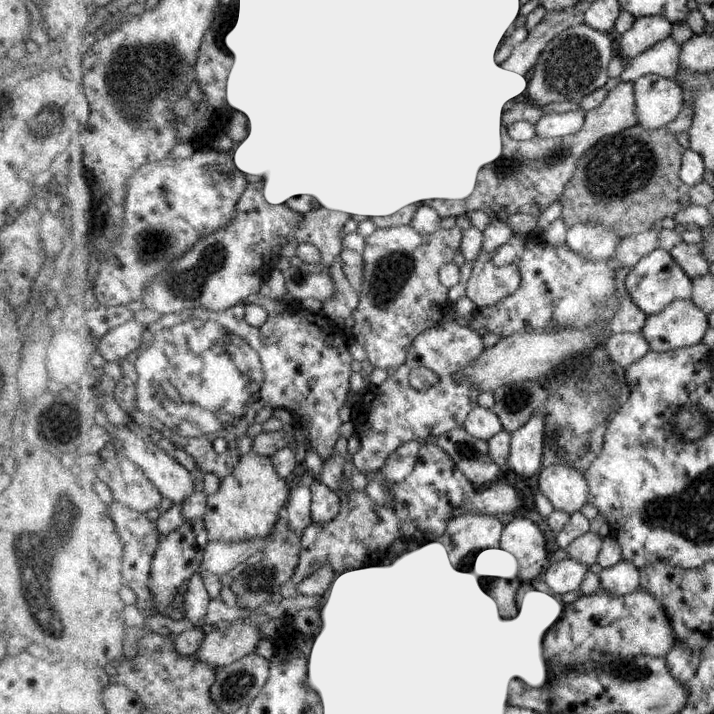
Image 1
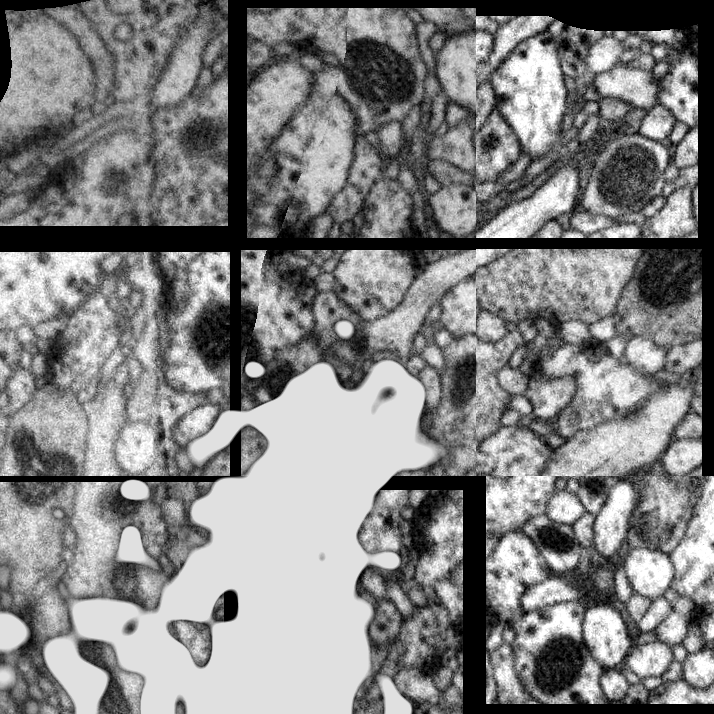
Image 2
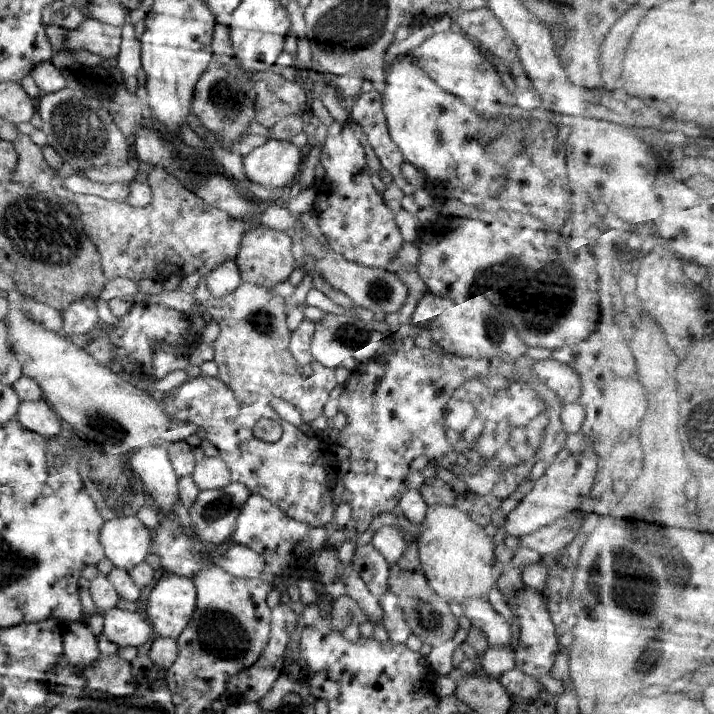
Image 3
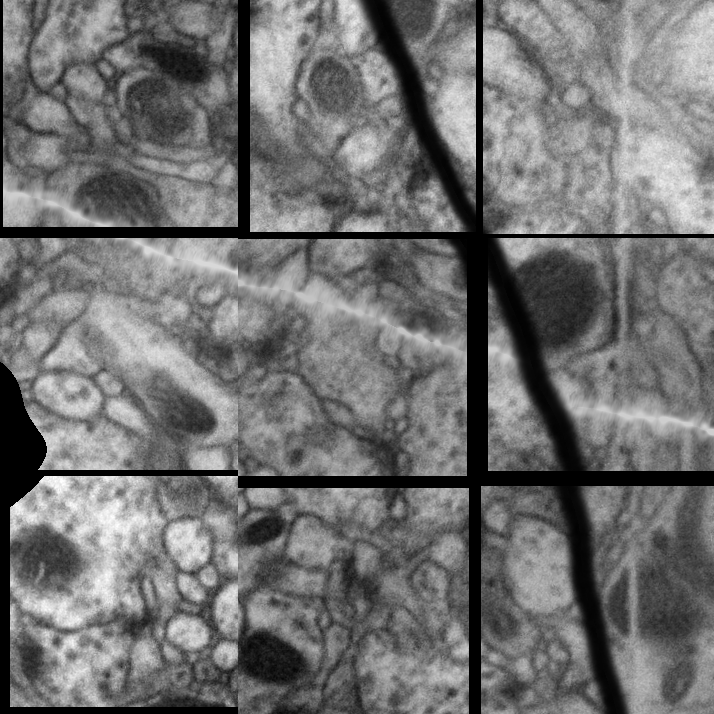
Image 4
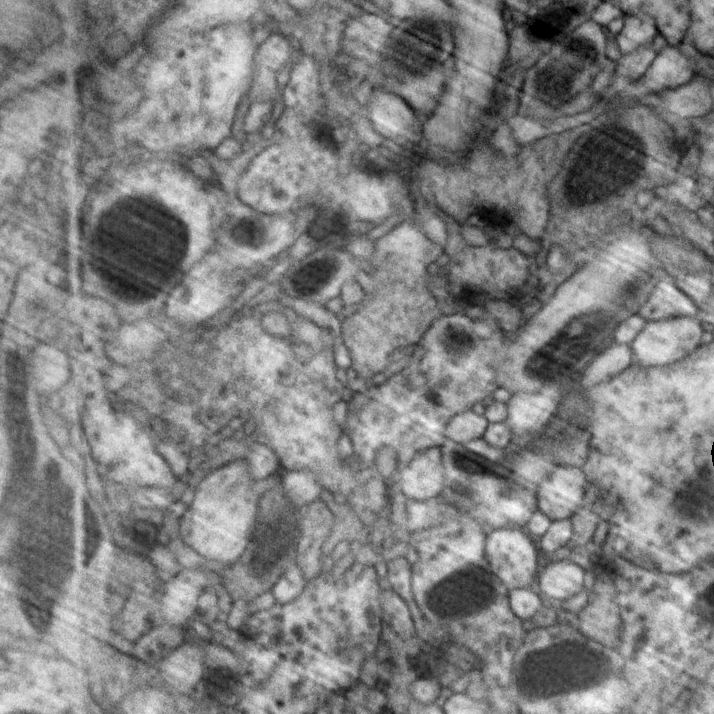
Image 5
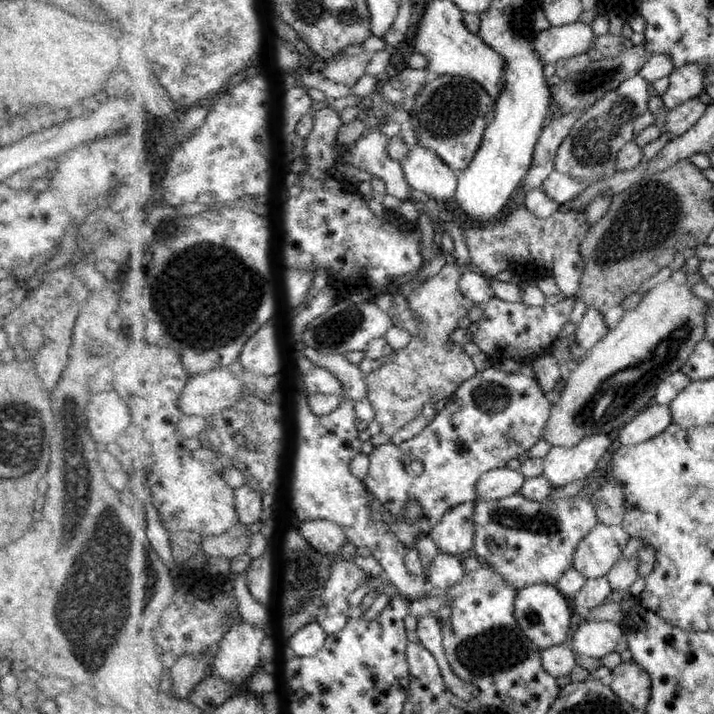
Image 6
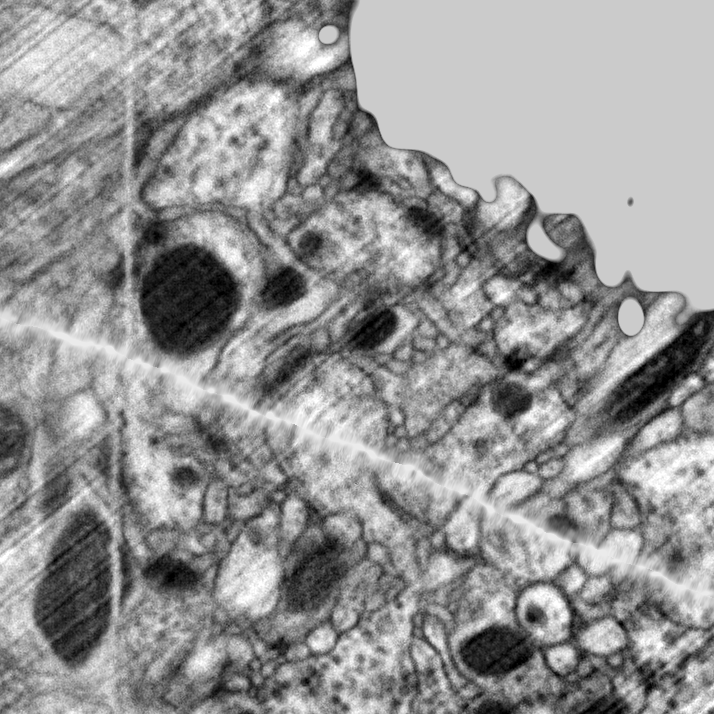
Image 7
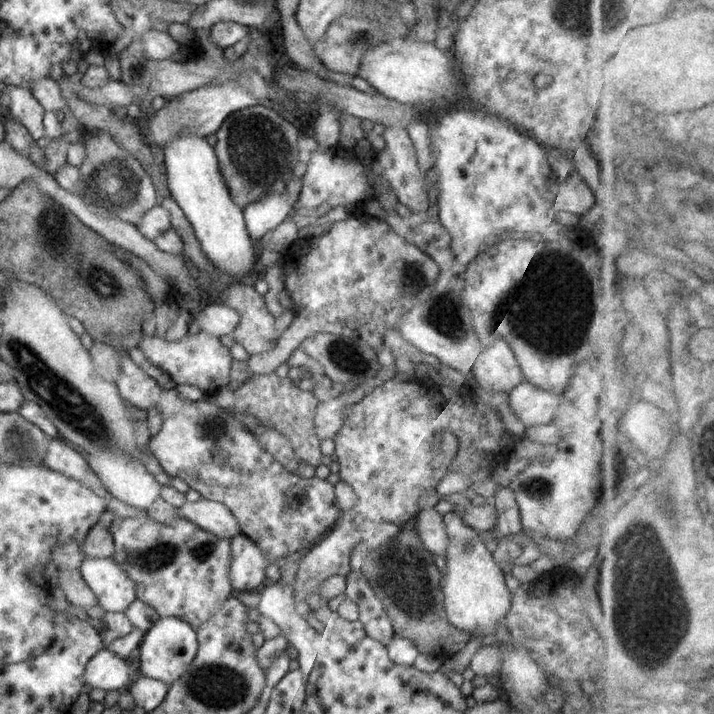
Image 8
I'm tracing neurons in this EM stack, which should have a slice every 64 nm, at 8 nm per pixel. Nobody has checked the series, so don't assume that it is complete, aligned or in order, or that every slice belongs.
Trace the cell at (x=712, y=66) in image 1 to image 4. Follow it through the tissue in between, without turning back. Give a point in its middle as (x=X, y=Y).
(x=45, y=113)

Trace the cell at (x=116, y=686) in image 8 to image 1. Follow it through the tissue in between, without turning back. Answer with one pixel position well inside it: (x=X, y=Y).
(x=562, y=576)

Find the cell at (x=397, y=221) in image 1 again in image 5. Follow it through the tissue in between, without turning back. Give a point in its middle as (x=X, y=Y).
(x=301, y=165)

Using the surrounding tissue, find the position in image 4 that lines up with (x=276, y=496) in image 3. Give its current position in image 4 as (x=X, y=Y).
(x=329, y=514)

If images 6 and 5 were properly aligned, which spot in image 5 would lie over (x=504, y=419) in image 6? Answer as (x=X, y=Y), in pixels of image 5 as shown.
(x=469, y=364)

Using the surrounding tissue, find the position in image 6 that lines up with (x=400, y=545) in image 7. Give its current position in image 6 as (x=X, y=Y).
(x=391, y=548)

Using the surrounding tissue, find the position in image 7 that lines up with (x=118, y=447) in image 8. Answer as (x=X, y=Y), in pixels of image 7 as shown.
(x=607, y=419)

